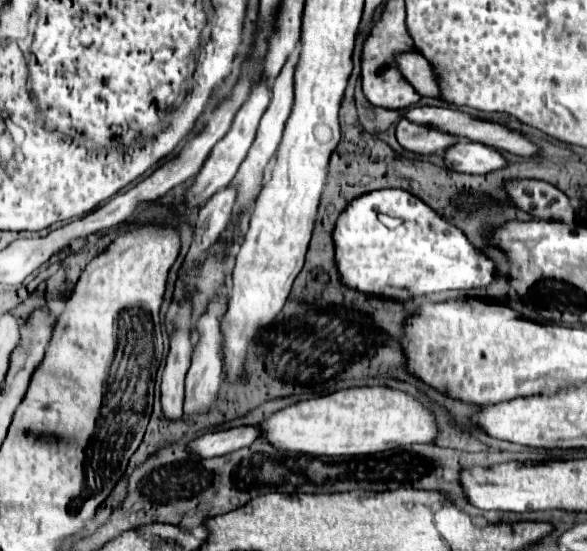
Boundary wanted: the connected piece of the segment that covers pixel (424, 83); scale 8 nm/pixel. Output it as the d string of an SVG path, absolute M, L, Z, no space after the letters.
M416 51L410 53L400 53L396 59L396 67L402 73L402 77L408 79L408 83L422 95L422 97L438 97L438 85L434 81L434 69L430 63L418 55Z

